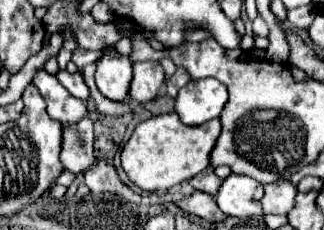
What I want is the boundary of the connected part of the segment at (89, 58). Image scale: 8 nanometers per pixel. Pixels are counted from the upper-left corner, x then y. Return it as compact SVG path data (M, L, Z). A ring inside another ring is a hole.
M78 49L72 55L72 61L78 65L78 69L82 69L88 63L96 63L102 57L104 51L86 51L86 49Z

